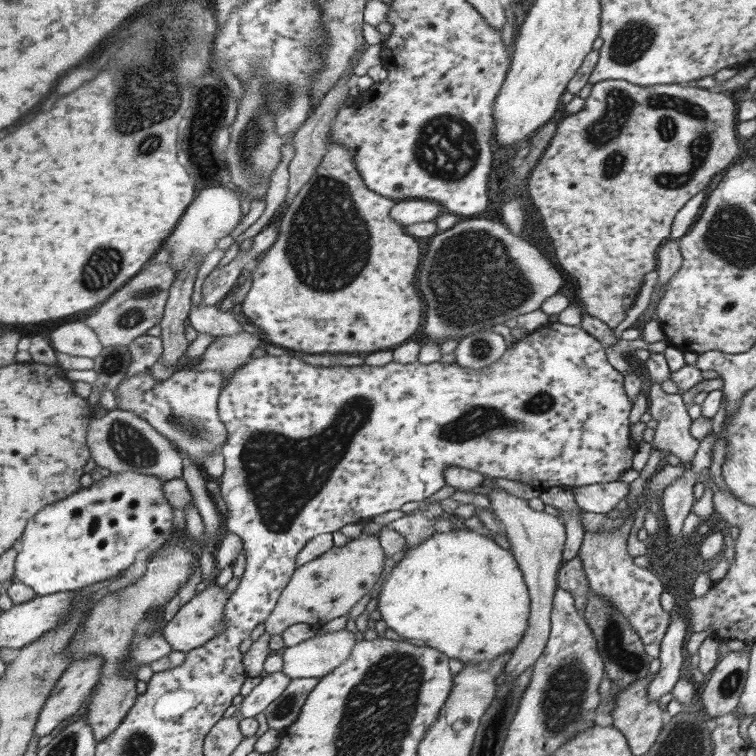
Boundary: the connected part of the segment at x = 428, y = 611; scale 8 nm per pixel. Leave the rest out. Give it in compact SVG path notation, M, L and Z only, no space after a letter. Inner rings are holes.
M455 528L447 533L436 532L409 548L383 582L377 599L378 612L388 628L463 664L490 663L512 652L524 636L531 611L529 590L513 552L484 535Z

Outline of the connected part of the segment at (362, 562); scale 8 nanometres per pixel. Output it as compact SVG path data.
M362 530L357 538L348 540L344 546L333 546L326 553L300 566L291 576L285 594L264 621L265 632L271 636L281 635L292 624L306 622L316 625L322 616L325 623L344 616L376 584L384 568L384 561L385 554L378 534Z

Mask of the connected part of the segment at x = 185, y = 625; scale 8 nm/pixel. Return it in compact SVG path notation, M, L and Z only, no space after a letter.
M212 581L204 591L194 595L188 604L179 608L178 614L170 622L167 622L163 628L163 636L171 646L171 650L180 650L187 653L202 646L207 640L222 632L225 627L225 622L223 622L225 614L223 612L230 595L223 590L223 587L218 587L215 581Z

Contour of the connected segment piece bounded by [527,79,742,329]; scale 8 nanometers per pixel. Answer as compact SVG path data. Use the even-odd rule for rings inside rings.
M612 79L592 85L583 110L569 115L558 123L551 143L531 170L527 180L528 194L542 215L546 231L552 238L556 260L568 275L576 278L579 302L589 316L601 320L613 329L626 318L644 283L644 276L657 269L658 250L670 239L672 222L678 210L682 210L684 204L701 190L708 189L712 177L726 168L729 169L741 154L734 130L734 100L721 90L702 89L694 84L638 86L624 80Z

